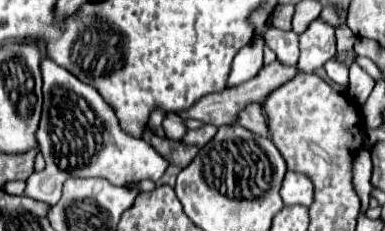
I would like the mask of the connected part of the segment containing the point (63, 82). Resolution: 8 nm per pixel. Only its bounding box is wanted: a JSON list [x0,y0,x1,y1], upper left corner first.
[24,58,170,204]

